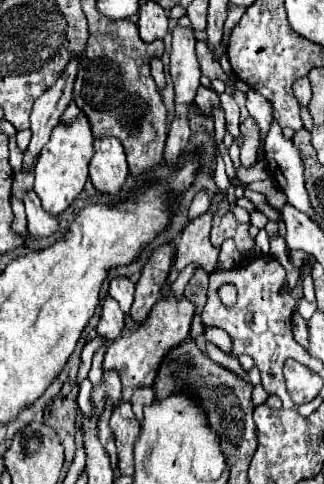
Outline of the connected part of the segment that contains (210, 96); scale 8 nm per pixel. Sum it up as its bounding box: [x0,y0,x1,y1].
[194,86,220,113]

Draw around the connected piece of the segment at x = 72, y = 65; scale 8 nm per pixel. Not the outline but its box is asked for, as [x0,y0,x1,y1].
[24,57,78,169]

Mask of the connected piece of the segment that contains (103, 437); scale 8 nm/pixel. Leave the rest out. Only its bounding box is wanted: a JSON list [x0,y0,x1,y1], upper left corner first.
[100,401,118,467]

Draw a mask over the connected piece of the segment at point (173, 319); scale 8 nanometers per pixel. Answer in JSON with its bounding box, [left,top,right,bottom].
[104,291,194,401]

